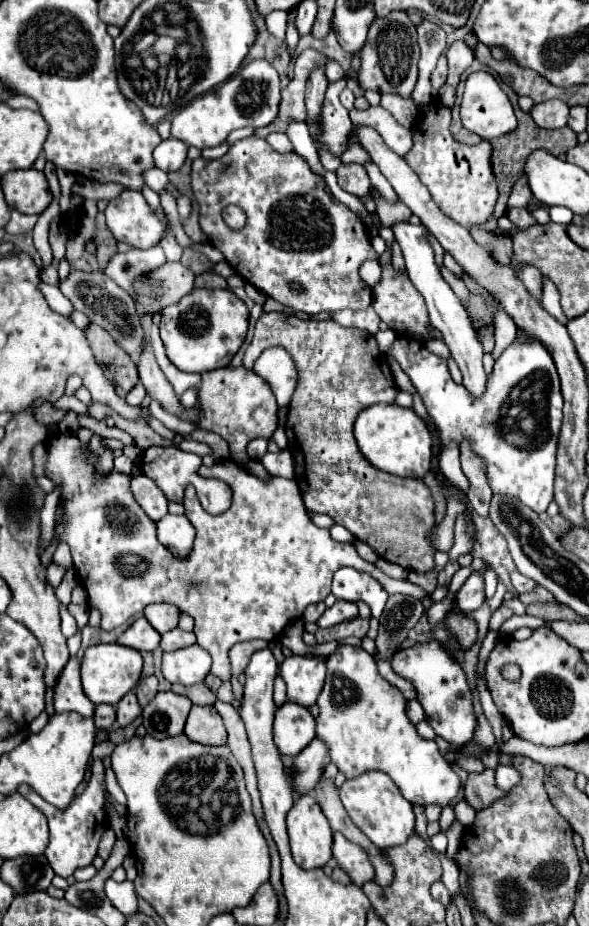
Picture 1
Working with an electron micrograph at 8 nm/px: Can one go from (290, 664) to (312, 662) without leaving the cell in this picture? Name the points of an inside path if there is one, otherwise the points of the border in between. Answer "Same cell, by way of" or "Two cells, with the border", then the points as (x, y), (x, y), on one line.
Same cell, by way of (294, 662)

